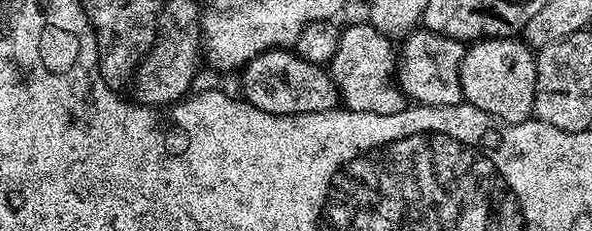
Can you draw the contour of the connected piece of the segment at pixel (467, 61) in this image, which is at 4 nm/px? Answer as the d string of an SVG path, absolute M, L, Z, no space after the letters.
M520 38L478 39L465 48L459 69L464 102L483 109L492 119L502 123L525 123L534 118L535 73L537 56Z

